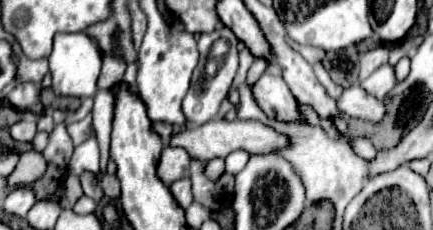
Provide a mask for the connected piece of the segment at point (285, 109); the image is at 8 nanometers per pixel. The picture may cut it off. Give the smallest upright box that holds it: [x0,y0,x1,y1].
[253,72,305,124]

